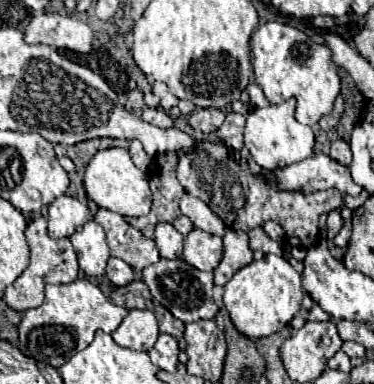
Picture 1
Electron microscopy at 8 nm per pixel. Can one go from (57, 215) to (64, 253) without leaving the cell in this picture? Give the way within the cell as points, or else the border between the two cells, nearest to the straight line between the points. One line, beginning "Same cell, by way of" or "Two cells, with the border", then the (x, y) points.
Two cells, with the border (44, 214), (45, 218), (47, 219), (47, 230), (50, 234), (50, 237), (56, 239), (61, 239), (64, 237), (70, 238)

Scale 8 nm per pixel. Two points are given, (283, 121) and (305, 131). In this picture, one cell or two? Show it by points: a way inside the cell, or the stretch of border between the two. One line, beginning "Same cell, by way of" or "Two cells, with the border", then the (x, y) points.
Same cell, by way of (294, 127)

